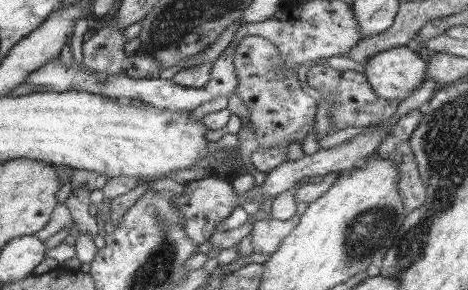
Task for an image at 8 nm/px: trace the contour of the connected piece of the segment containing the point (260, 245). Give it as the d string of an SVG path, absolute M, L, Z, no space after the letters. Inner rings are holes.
M297 215L294 216L294 219L288 219L287 221L268 218L267 220L260 219L254 223L249 235L253 252L269 255L275 253L283 240L296 226L295 220L297 220Z

